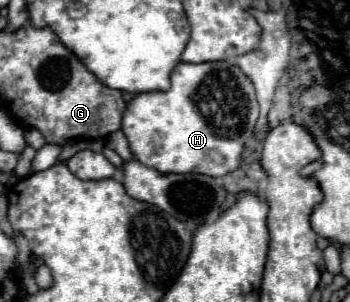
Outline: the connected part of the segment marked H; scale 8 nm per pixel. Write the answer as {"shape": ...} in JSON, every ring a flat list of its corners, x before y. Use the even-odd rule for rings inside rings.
{"shape":[[214,61,214,63,178,63,172,71,172,87,168,91,150,91,150,93,138,93,130,103,128,109,122,117,122,131,130,143,130,149,134,153,134,159,138,159,142,165,152,167,160,173,202,173,202,175,210,175,210,177,222,177,230,171,234,171,240,165,240,155,244,151,244,143,248,141,248,137,254,133,254,125,258,119,258,101,256,101,256,93,254,93,254,85,250,83,250,79,240,71,240,67,236,67,230,61]]}

